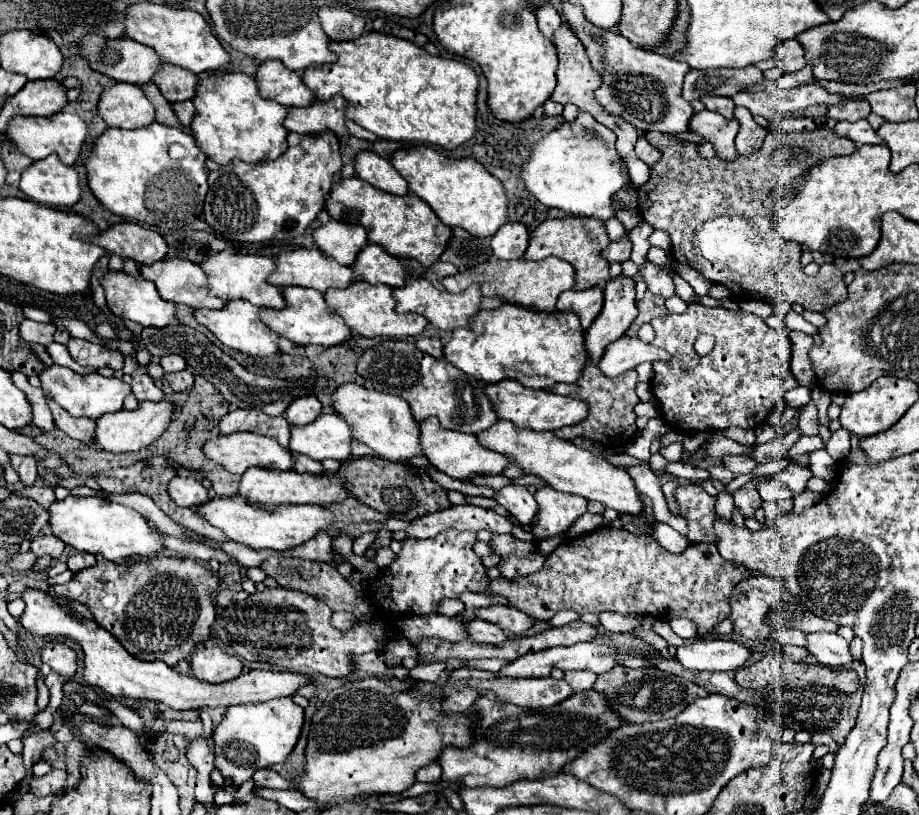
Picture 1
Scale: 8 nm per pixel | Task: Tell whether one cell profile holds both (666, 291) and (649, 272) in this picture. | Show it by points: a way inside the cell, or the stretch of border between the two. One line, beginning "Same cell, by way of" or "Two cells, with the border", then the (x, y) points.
Same cell, by way of (666, 289), (653, 281)

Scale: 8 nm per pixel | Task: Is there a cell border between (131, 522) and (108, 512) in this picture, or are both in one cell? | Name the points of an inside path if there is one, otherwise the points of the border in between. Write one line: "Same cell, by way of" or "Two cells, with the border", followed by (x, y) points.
Same cell, by way of (120, 513)

